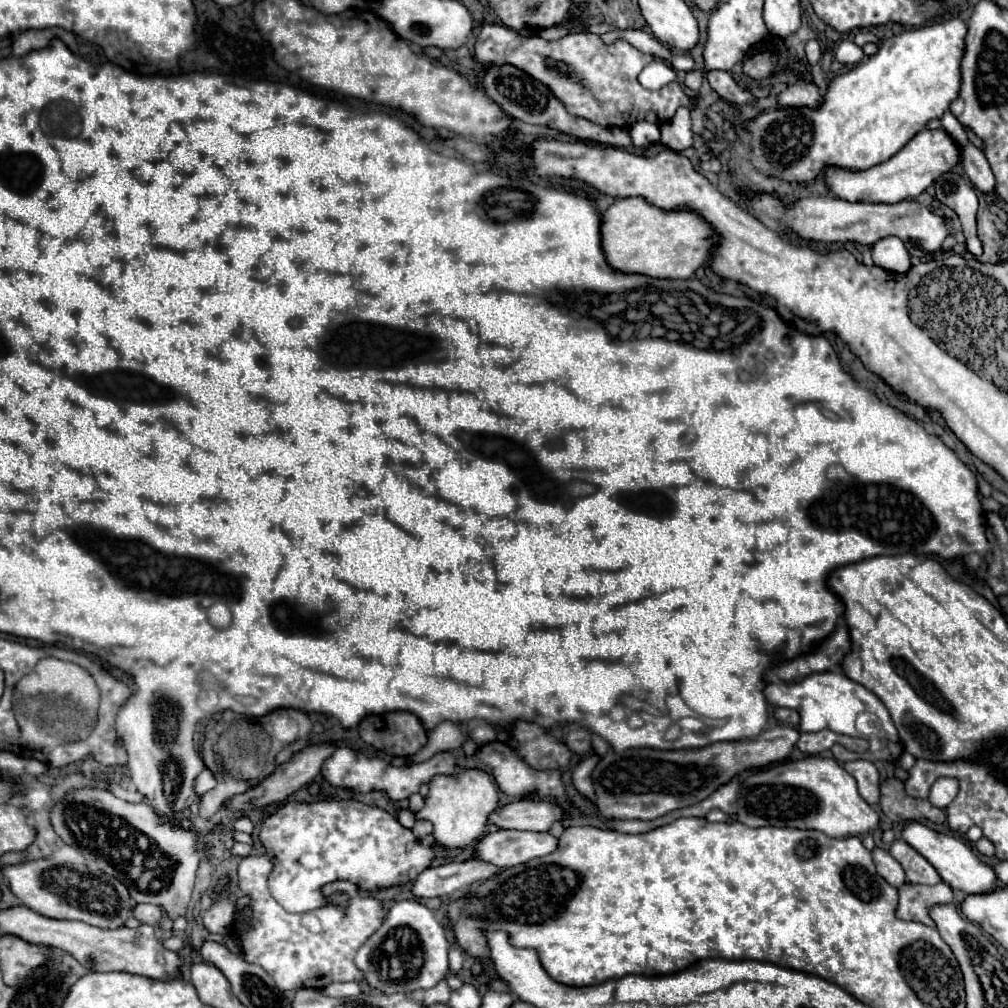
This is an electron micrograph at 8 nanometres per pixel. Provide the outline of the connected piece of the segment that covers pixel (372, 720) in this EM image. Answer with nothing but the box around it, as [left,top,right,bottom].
[359,713,427,757]

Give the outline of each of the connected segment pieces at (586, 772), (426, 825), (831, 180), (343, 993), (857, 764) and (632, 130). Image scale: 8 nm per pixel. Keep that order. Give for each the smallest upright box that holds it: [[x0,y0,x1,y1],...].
[[573,755,599,801],[412,819,433,839],[823,129,959,203],[323,983,363,997],[843,761,879,805],[627,121,659,147]]

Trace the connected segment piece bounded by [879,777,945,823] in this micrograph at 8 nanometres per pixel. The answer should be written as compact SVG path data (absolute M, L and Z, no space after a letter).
M887 779L881 783L881 811L895 823L911 823L911 821L931 821L943 823L945 811L933 807L927 799L907 797L905 787L899 779Z

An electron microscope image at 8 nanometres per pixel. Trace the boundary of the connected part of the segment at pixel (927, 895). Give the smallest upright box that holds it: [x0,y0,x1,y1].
[897,881,953,927]

